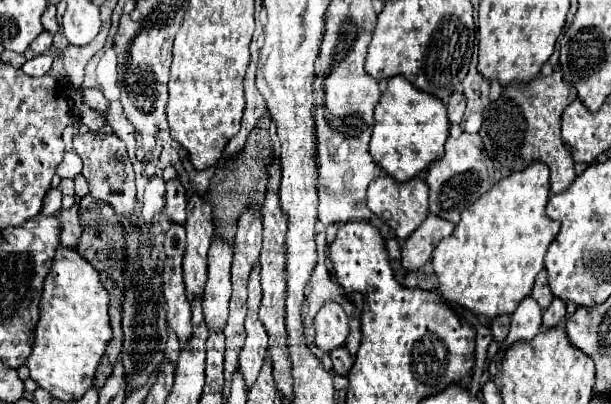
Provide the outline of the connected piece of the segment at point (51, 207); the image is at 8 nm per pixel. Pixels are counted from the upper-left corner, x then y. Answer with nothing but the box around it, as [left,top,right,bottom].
[42,189,62,215]

